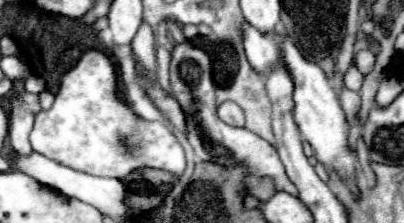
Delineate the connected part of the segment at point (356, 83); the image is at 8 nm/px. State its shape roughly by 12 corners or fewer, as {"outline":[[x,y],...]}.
{"outline":[[356,66],[346,72],[344,84],[354,92],[362,86],[362,74]]}

